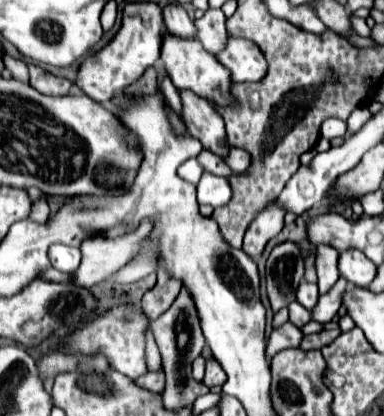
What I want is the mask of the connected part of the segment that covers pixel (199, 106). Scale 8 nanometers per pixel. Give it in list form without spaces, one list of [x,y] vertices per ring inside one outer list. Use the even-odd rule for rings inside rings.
[[[181,91],[181,99],[185,125],[189,125],[187,129],[191,137],[199,139],[203,143],[203,149],[225,159],[229,155],[231,145],[227,143],[223,117],[219,117],[219,113],[207,101],[203,101],[191,91]]]

